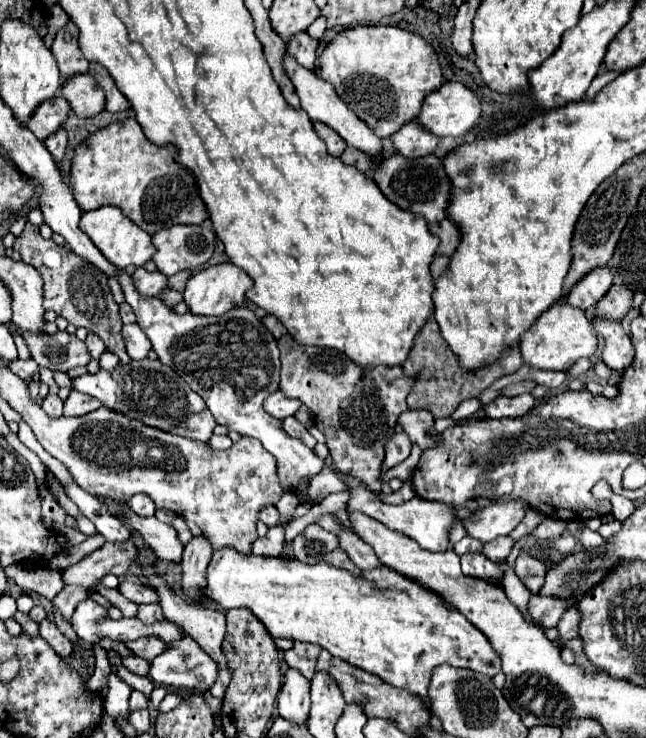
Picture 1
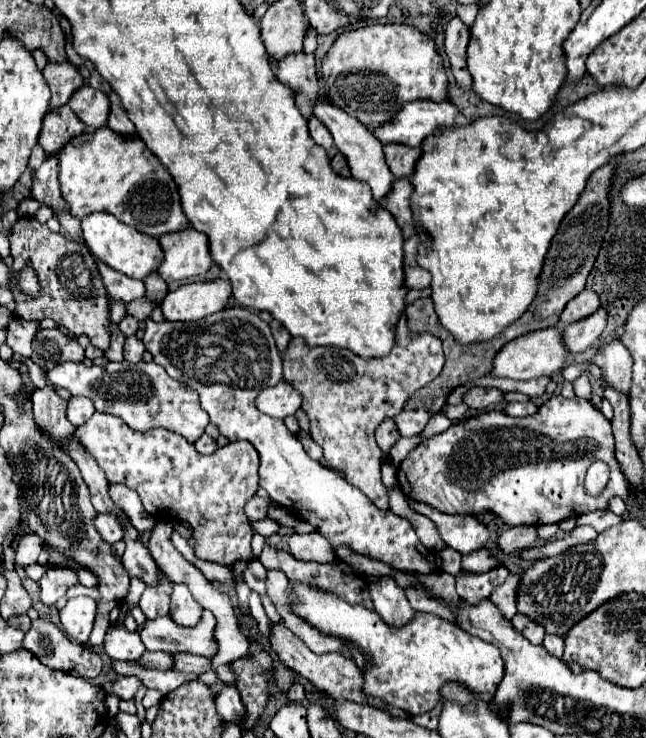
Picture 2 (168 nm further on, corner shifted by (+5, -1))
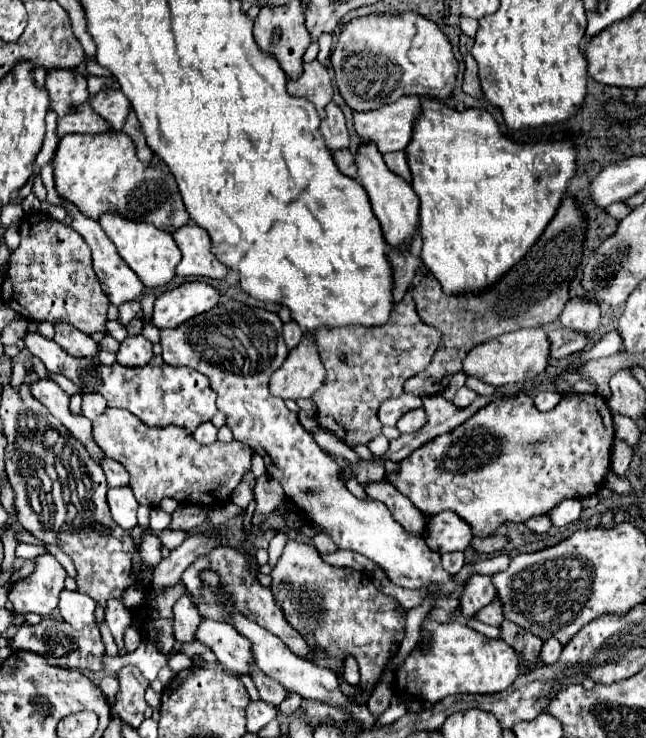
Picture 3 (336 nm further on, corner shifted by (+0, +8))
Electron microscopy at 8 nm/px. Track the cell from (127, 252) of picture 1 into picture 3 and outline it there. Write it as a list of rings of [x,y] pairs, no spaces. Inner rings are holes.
[[[113,212],[101,214],[99,224],[109,236],[109,240],[117,246],[119,256],[127,262],[127,266],[141,278],[141,282],[147,288],[157,288],[161,284],[167,284],[175,276],[175,266],[181,260],[181,252],[173,242],[171,234],[157,230],[155,226],[149,226],[145,222],[129,222],[127,218],[121,218]]]

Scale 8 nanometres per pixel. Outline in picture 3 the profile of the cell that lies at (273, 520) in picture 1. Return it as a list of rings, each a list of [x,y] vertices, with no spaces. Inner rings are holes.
[[[249,472],[249,474],[245,474],[245,478],[241,480],[241,486],[237,486],[237,492],[233,492],[233,498],[231,498],[231,500],[233,500],[237,506],[247,508],[247,506],[255,500],[253,488],[255,488],[255,478],[253,478],[253,474]]]

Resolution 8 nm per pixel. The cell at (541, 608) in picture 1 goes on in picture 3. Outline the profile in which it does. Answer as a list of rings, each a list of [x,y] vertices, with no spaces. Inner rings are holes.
[[[503,620],[499,630],[501,630],[501,640],[505,640],[511,648],[515,648],[517,654],[521,654],[519,664],[521,664],[523,672],[527,672],[527,668],[535,662],[537,654],[541,652],[543,640],[539,636],[533,636],[533,634],[521,630],[517,624],[513,624],[509,620]]]

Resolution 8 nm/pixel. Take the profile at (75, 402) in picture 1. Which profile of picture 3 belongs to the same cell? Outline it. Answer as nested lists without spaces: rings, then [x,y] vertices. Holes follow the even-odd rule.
[[[85,392],[83,394],[83,404],[81,404],[81,414],[89,420],[95,420],[103,410],[107,408],[105,398],[101,398],[101,394],[97,392]]]

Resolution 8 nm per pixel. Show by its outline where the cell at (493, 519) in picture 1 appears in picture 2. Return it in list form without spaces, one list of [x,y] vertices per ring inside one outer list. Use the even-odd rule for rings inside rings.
[[[408,499],[408,503],[410,509],[426,515],[436,523],[442,541],[446,543],[446,547],[452,547],[454,551],[472,553],[484,547],[484,543],[488,541],[488,527],[484,527],[478,519],[470,515],[446,515],[414,499]]]

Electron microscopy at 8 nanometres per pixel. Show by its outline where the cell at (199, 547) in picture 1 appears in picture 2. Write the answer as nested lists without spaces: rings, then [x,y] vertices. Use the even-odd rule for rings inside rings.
[[[174,585],[170,597],[170,617],[182,627],[194,627],[200,621],[202,607],[196,603],[186,585]]]

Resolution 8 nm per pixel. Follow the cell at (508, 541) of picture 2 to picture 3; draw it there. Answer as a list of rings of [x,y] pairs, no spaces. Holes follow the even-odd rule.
[[[493,534],[487,538],[473,538],[471,546],[477,552],[501,552],[505,550],[505,546],[509,544],[509,536],[501,536],[501,534]]]

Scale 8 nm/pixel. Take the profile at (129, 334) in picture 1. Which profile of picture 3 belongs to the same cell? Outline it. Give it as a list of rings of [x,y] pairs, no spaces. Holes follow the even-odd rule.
[[[127,336],[117,352],[117,362],[125,366],[143,366],[153,356],[153,344],[143,336]]]

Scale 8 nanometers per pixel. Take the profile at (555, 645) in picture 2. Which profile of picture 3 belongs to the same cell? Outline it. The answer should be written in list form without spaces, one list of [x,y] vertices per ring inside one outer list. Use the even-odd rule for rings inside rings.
[[[557,638],[545,640],[543,650],[541,650],[541,660],[543,660],[543,664],[555,664],[555,662],[559,660],[561,652],[563,652],[563,644],[557,642]]]

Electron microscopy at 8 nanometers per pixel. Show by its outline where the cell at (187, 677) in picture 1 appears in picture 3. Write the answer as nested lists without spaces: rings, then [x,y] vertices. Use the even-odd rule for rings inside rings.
[[[105,676],[105,678],[99,682],[99,686],[101,686],[101,690],[103,690],[103,694],[105,694],[107,698],[113,698],[113,696],[117,694],[117,690],[119,690],[119,680],[117,680],[115,676]]]

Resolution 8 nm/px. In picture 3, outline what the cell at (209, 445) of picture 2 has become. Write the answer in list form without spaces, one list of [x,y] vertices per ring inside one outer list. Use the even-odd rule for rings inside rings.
[[[207,422],[207,424],[201,424],[195,432],[193,432],[193,438],[199,442],[199,444],[213,444],[217,440],[217,428]]]

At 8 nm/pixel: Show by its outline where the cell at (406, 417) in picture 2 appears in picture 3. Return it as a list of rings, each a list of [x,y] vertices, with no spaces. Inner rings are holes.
[[[415,408],[415,410],[409,410],[407,414],[401,416],[401,420],[397,422],[397,428],[405,434],[409,432],[417,432],[419,428],[423,428],[427,422],[427,412],[425,408]]]

